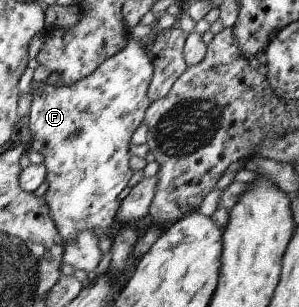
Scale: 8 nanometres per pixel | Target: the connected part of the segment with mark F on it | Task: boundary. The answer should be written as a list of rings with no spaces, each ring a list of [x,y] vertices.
[[[129,39],[123,50],[101,63],[89,77],[71,85],[53,87],[47,84],[31,93],[30,149],[43,155],[42,163],[46,167],[49,185],[43,197],[61,237],[66,242],[72,242],[83,230],[95,228],[102,229],[110,236],[114,235],[113,217],[120,209],[119,193],[127,187],[131,175],[134,174],[129,169],[129,141],[135,129],[143,123],[145,111],[151,105],[148,87],[152,83],[153,68],[143,47],[135,39]]]

